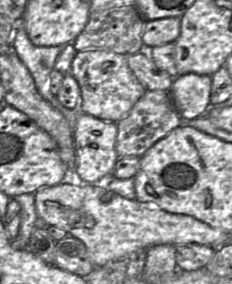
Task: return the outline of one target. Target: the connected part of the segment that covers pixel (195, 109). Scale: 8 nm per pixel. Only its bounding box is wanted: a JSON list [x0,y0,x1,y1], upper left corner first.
[170,73,212,122]

